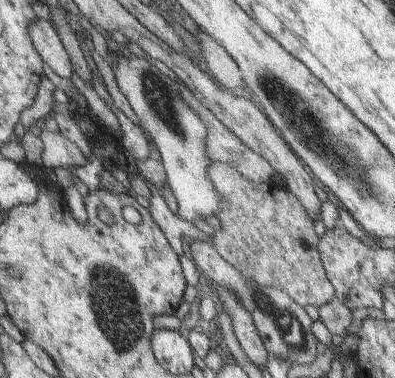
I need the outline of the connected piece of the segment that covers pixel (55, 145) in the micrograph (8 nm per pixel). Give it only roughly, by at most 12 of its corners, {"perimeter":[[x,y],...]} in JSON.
{"perimeter":[[60,132],[42,134],[46,167],[89,164],[85,152]]}

